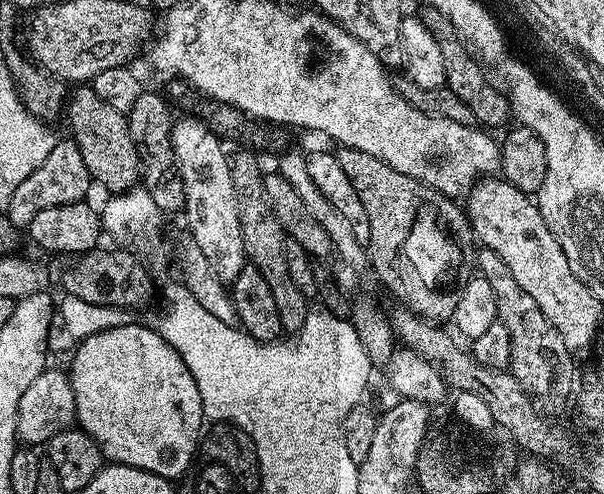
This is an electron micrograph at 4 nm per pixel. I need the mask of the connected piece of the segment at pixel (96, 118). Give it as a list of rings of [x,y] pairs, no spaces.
[[[89,85],[84,91],[75,89],[72,92],[67,113],[68,111],[70,125],[68,128],[78,145],[81,162],[88,169],[92,180],[96,184],[101,183],[111,193],[123,193],[130,190],[140,178],[141,166],[135,143],[127,137],[128,116],[103,101]]]

